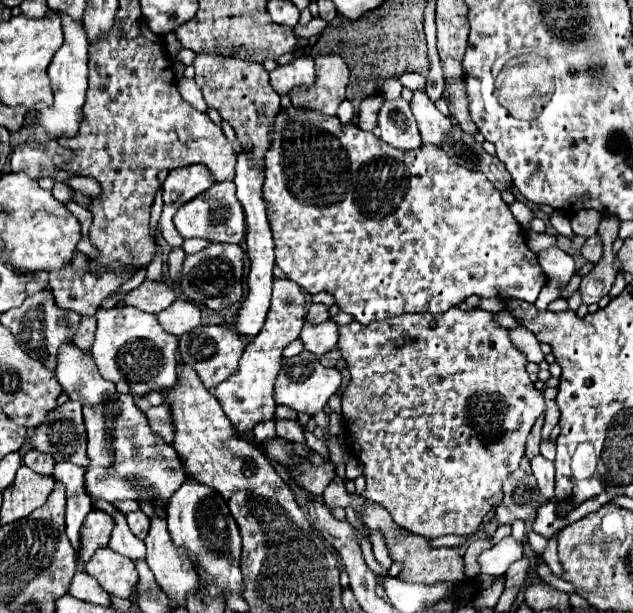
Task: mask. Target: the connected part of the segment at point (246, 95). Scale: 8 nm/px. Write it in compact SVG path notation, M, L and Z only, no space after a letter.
M200 52L196 54L194 68L194 80L202 90L206 104L216 108L220 116L230 122L242 144L254 144L250 162L256 166L264 166L264 152L268 150L268 132L272 130L272 120L276 118L276 112L280 112L280 96L272 90L264 66L250 60L240 60L236 56Z

